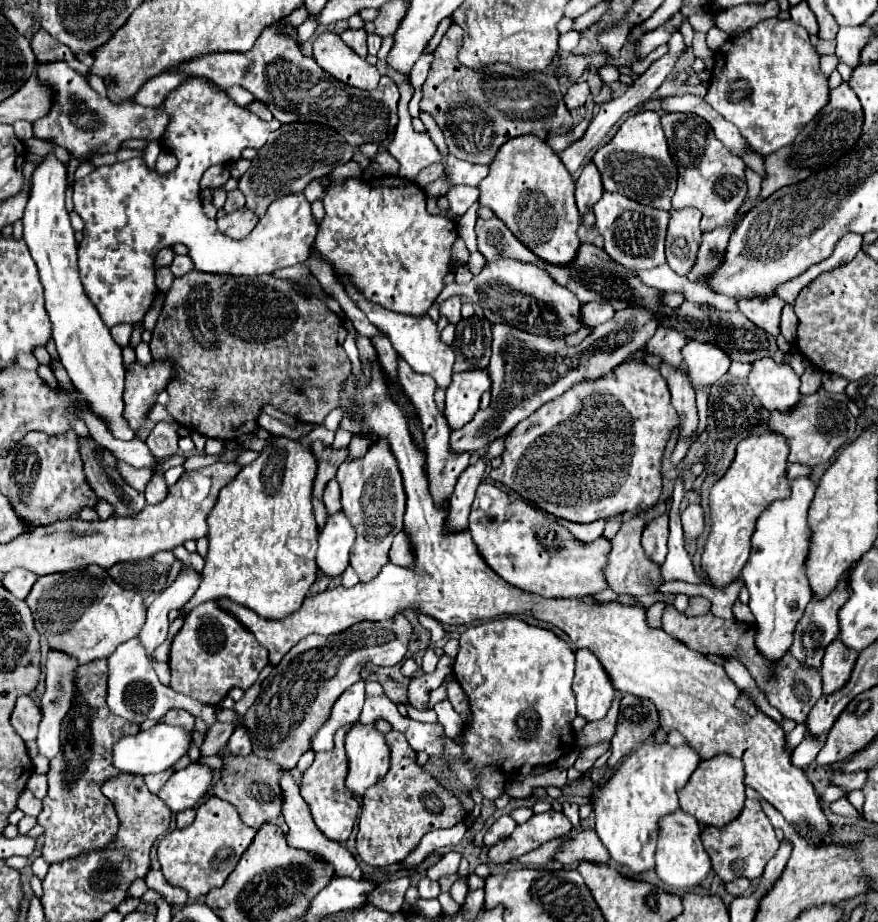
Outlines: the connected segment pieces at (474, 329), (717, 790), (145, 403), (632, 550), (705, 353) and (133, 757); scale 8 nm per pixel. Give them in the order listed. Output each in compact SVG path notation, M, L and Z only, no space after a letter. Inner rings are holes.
M484 316L462 318L456 324L456 338L452 348L456 350L454 372L486 368L490 360L492 324Z
M720 754L710 760L700 760L696 772L692 772L688 784L680 788L678 798L680 798L680 808L686 814L692 814L698 822L710 824L710 826L724 826L726 822L734 820L738 812L744 806L744 766L740 760Z
M152 362L148 368L134 364L126 372L124 390L124 416L132 430L142 428L146 412L156 402L156 394L166 388L172 376L172 364Z
M634 516L630 522L622 522L622 528L612 538L612 552L606 566L606 580L610 588L618 594L656 594L658 588L664 584L660 574L662 566L652 562L640 544L642 530L644 530L644 520L640 516Z
M688 342L682 348L682 364L690 384L698 390L710 388L716 380L720 380L728 372L730 358L718 346Z
M158 722L146 732L138 732L136 736L124 736L122 740L118 740L118 744L112 752L114 766L128 774L142 774L142 776L158 774L158 772L172 768L188 752L190 744L192 744L192 732L188 732L180 726Z

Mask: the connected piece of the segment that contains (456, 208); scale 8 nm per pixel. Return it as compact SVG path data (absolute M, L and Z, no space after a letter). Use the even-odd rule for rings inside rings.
M454 186L450 188L446 198L450 204L448 212L452 212L452 216L462 216L472 206L472 202L478 200L478 190L470 186Z

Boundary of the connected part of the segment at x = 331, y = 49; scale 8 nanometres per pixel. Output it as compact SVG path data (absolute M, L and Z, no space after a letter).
M322 32L316 36L314 60L334 78L362 90L374 90L380 80L376 66L352 52L336 32Z

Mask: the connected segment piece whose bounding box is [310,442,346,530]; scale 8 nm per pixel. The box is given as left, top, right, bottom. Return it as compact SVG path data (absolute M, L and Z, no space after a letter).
M316 442L310 448L312 448L312 454L316 456L316 462L318 462L318 472L316 472L316 480L314 480L314 492L312 492L312 504L314 504L318 528L322 530L322 526L326 522L326 518L322 518L322 516L326 516L324 504L322 504L322 492L324 492L326 482L336 476L338 466L346 460L346 448L336 450L332 446L324 446L322 442Z

